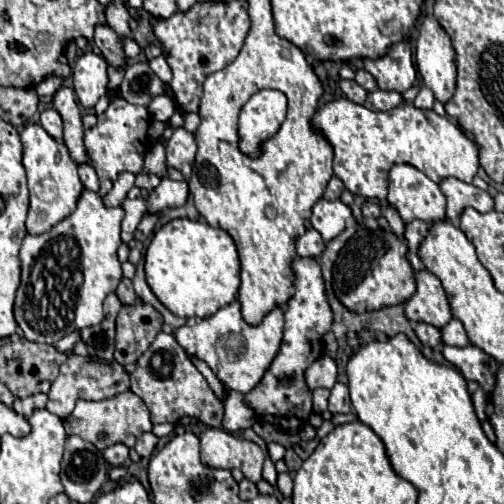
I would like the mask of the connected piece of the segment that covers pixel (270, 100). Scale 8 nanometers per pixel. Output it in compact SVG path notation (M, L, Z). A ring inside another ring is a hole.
M279 90L255 92L239 112L239 150L249 158L261 156L261 146L277 134L287 114L287 98Z

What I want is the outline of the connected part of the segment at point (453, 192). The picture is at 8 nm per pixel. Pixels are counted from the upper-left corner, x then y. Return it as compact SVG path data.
M445 178L439 186L447 198L447 218L453 224L457 224L457 218L465 208L475 208L477 212L493 210L493 198L473 184L465 184L457 178Z

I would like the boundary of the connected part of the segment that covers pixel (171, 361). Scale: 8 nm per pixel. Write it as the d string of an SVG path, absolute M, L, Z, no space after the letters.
M161 332L151 344L151 348L137 360L135 372L131 374L131 392L147 404L153 424L175 422L181 416L195 416L213 428L219 428L223 422L225 400L215 396L207 380L191 364L173 334Z

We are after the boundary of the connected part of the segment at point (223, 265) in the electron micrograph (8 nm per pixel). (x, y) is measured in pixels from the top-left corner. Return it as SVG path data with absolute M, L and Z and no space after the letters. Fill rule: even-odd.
M179 218L167 222L155 232L145 252L147 284L175 316L183 318L205 318L231 304L241 284L239 270L239 254L233 238L203 220Z

